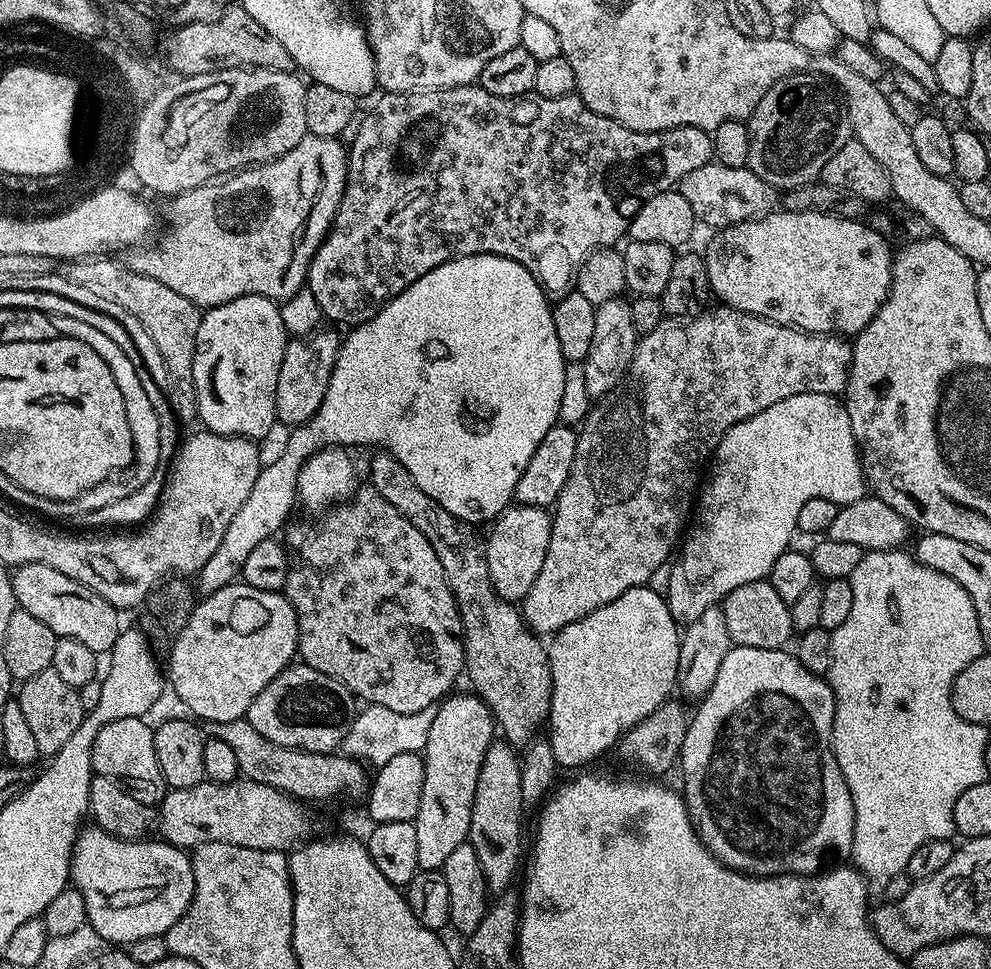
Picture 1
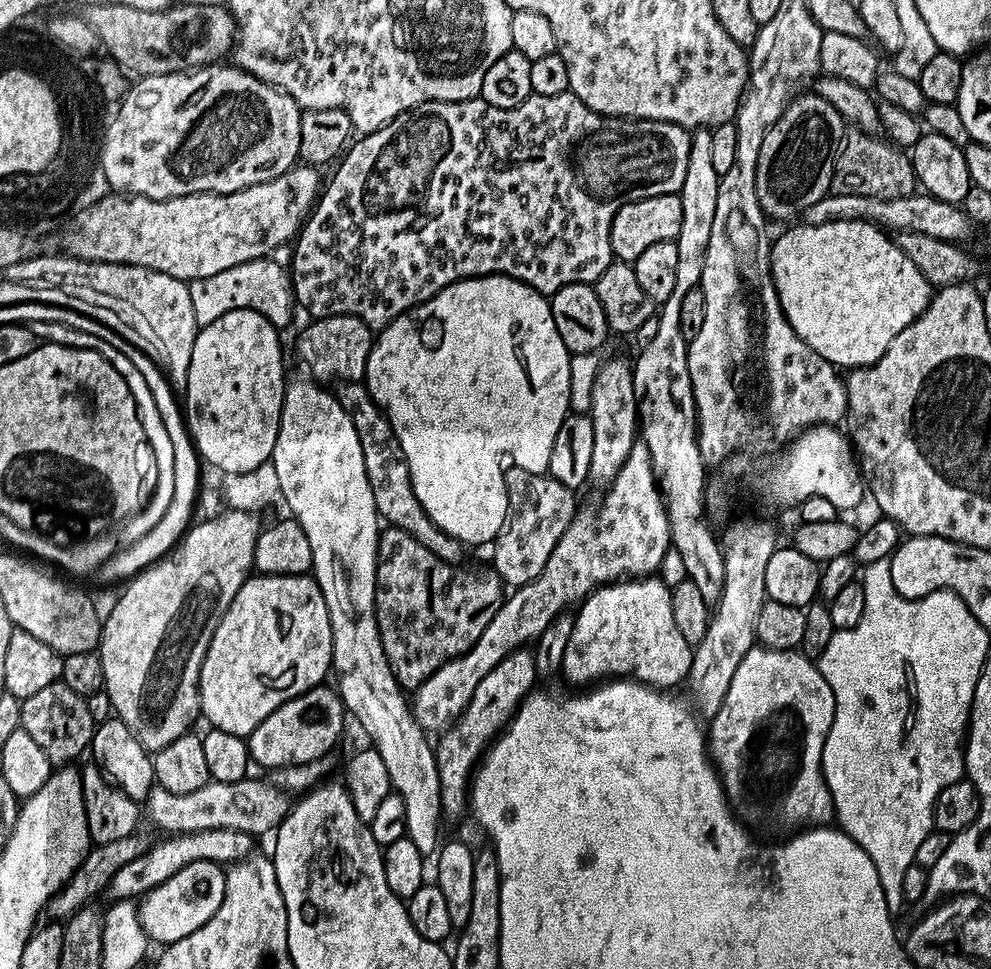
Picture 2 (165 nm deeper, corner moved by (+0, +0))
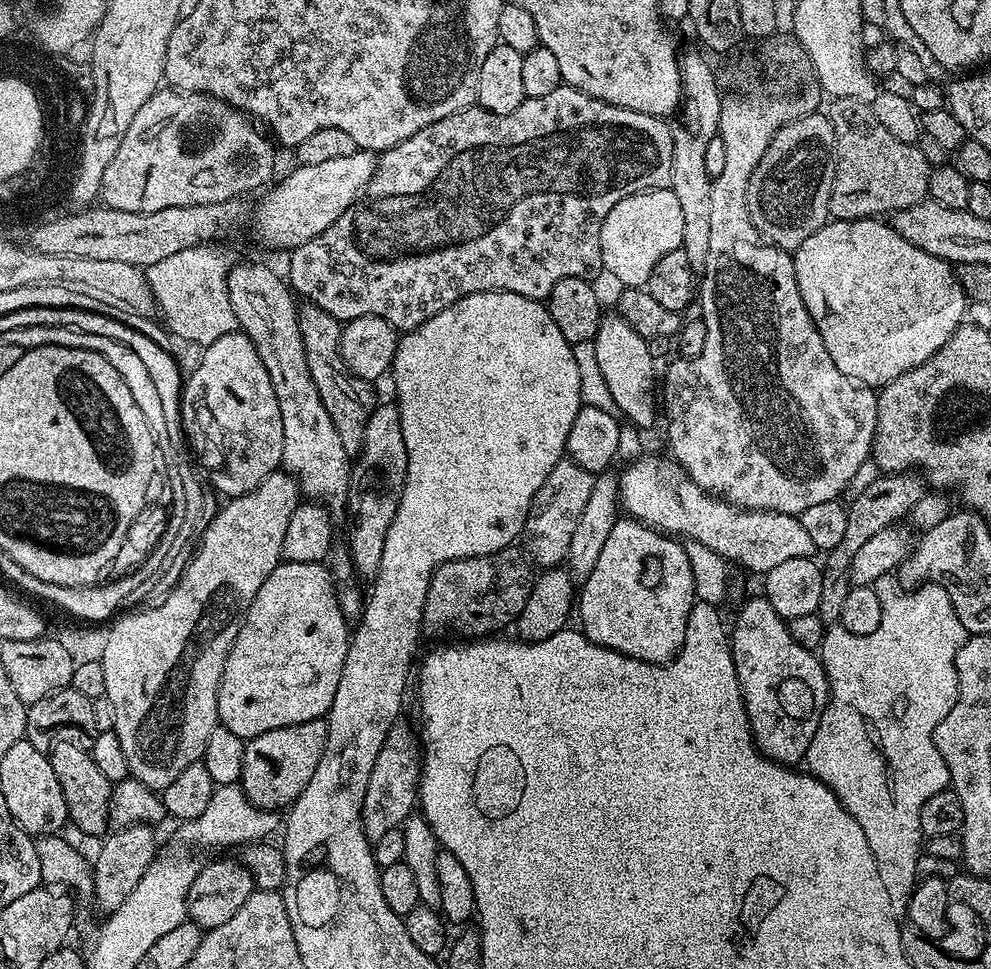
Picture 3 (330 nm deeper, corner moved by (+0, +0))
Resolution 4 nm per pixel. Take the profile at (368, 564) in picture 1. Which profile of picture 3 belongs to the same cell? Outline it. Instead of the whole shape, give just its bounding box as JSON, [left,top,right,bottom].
[424,546,534,638]

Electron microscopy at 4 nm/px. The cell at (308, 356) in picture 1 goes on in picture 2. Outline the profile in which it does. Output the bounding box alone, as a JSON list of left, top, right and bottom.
[296,316,374,382]

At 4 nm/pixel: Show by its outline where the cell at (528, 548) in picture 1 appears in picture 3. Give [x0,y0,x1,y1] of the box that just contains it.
[522,458,596,570]

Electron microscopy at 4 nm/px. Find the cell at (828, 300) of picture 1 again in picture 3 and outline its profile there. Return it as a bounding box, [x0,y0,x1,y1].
[792,219,966,389]

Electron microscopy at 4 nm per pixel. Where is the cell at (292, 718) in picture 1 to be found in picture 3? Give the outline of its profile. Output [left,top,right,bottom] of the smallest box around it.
[239,719,328,810]

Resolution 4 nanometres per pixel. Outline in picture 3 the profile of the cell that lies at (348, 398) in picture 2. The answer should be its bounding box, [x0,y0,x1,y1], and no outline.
[298,302,378,457]

